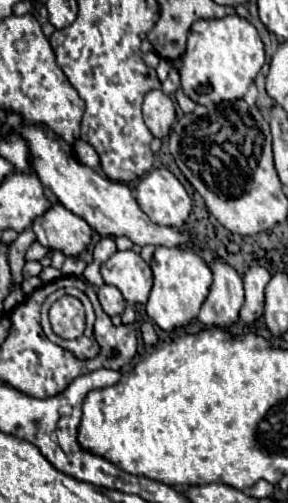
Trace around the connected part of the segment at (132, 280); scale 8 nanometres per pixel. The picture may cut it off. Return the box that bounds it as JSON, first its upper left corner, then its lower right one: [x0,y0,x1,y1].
[101,251,153,303]

